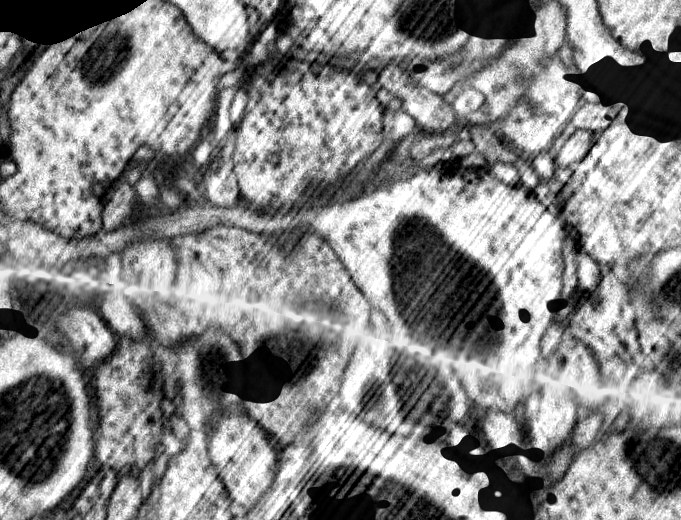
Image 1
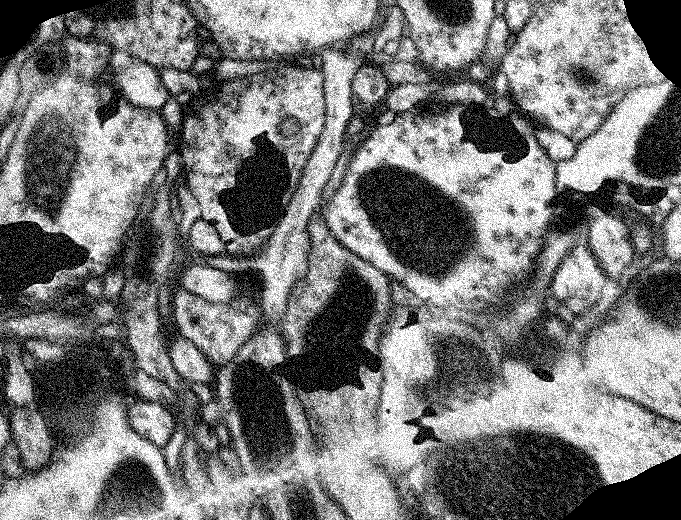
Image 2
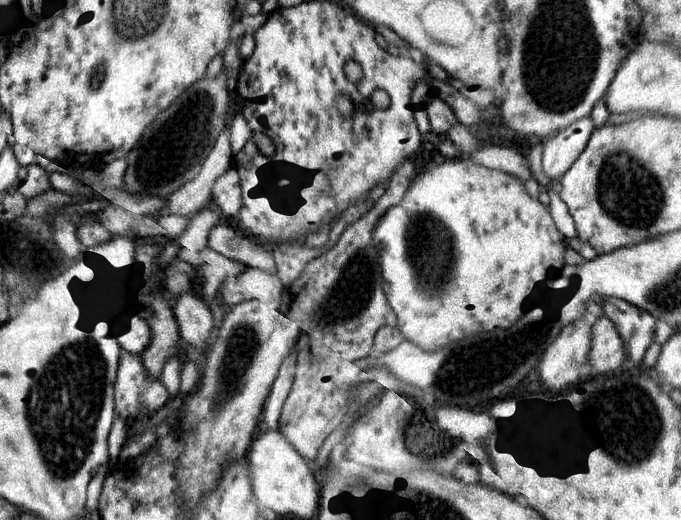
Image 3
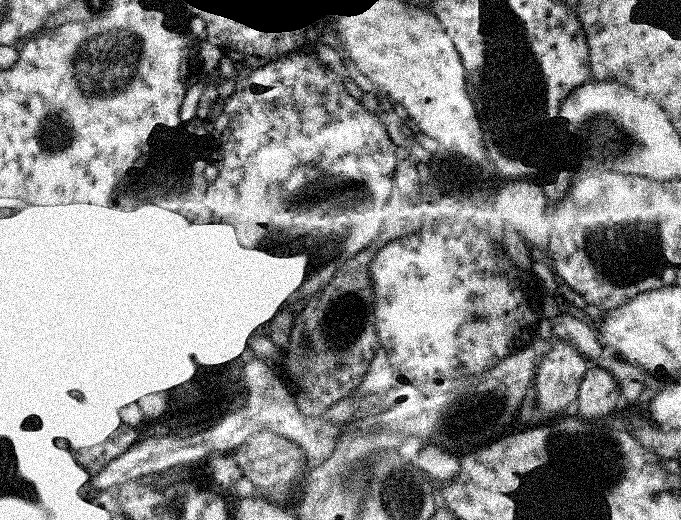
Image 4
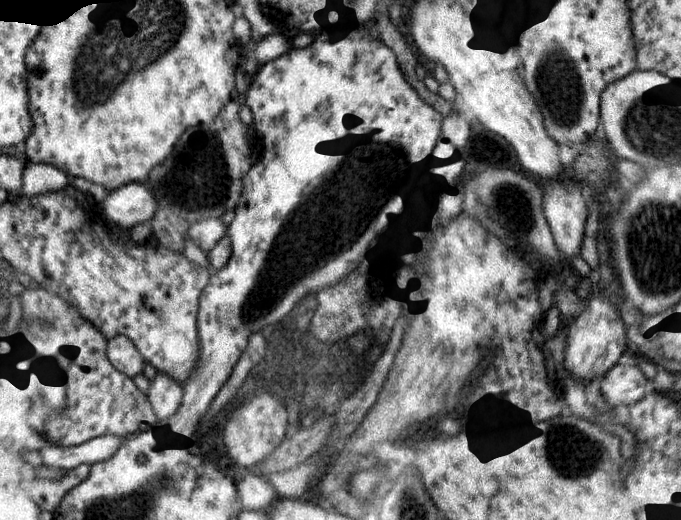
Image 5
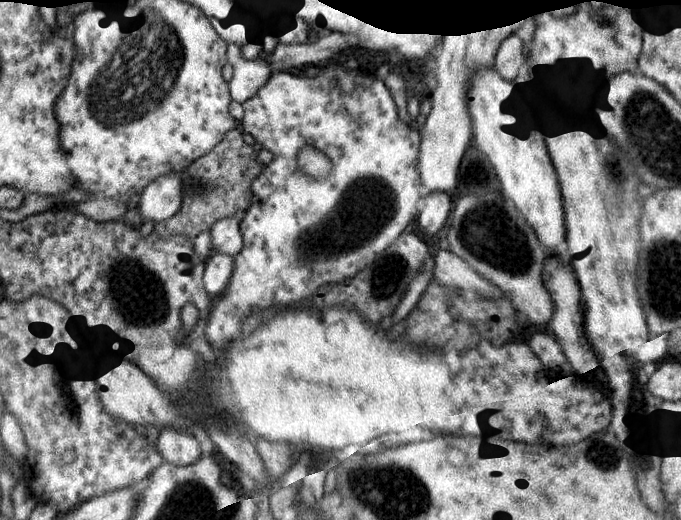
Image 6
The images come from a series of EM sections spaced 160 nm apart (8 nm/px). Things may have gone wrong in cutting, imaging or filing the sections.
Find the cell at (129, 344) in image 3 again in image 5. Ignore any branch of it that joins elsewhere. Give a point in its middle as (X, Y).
(126, 356)

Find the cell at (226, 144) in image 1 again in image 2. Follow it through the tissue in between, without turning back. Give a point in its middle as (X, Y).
(204, 238)

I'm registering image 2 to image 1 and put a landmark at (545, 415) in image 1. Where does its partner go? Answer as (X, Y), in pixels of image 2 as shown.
(573, 315)

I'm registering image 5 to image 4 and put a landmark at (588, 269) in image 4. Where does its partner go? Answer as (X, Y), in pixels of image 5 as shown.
(616, 264)

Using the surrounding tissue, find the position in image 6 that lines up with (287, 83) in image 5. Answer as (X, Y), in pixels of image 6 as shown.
(280, 113)

